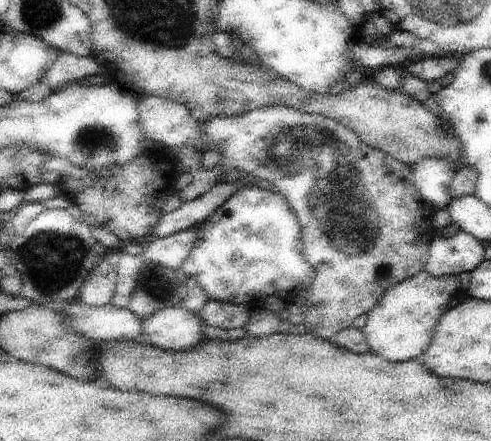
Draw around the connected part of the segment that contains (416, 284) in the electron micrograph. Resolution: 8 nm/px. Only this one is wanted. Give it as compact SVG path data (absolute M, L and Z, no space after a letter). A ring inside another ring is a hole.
M426 269L394 285L367 313L367 323L362 329L370 343L371 352L389 361L420 360L434 338L440 318L457 300L460 290L459 275L438 278L428 274Z

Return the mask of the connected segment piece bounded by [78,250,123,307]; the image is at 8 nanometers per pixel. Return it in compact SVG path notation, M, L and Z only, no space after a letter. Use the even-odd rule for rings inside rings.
M109 250L80 289L79 300L101 307L112 302L117 285L117 268L123 250Z

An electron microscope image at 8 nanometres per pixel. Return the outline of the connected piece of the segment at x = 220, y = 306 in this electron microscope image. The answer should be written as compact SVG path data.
M210 299L197 314L206 324L224 330L234 330L234 328L244 328L248 324L251 309L247 304L235 305L232 302Z

